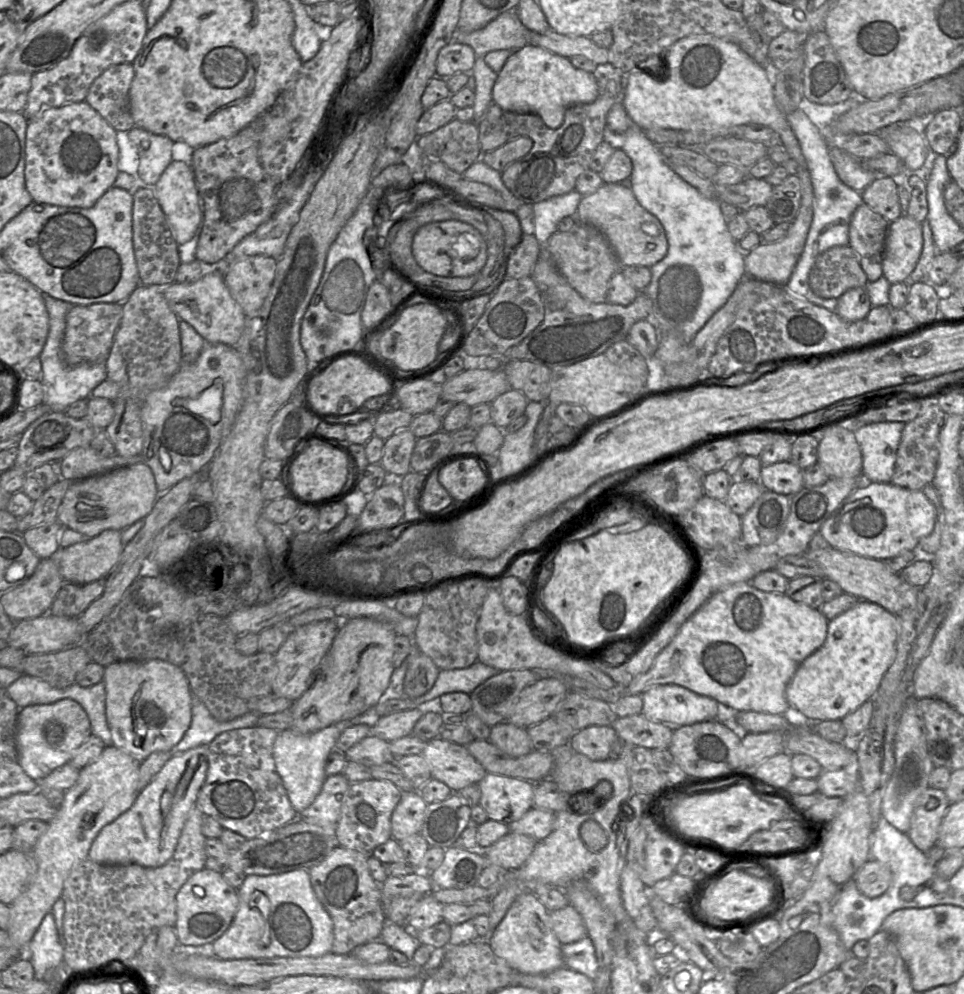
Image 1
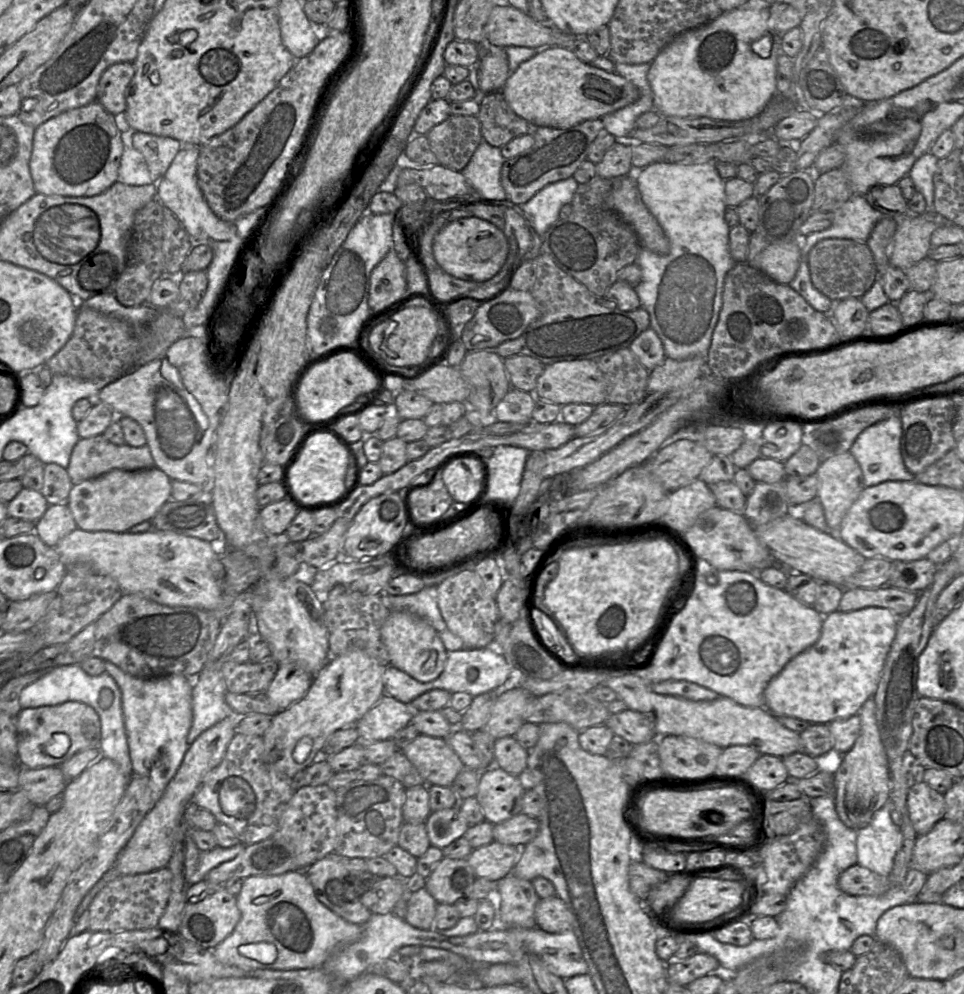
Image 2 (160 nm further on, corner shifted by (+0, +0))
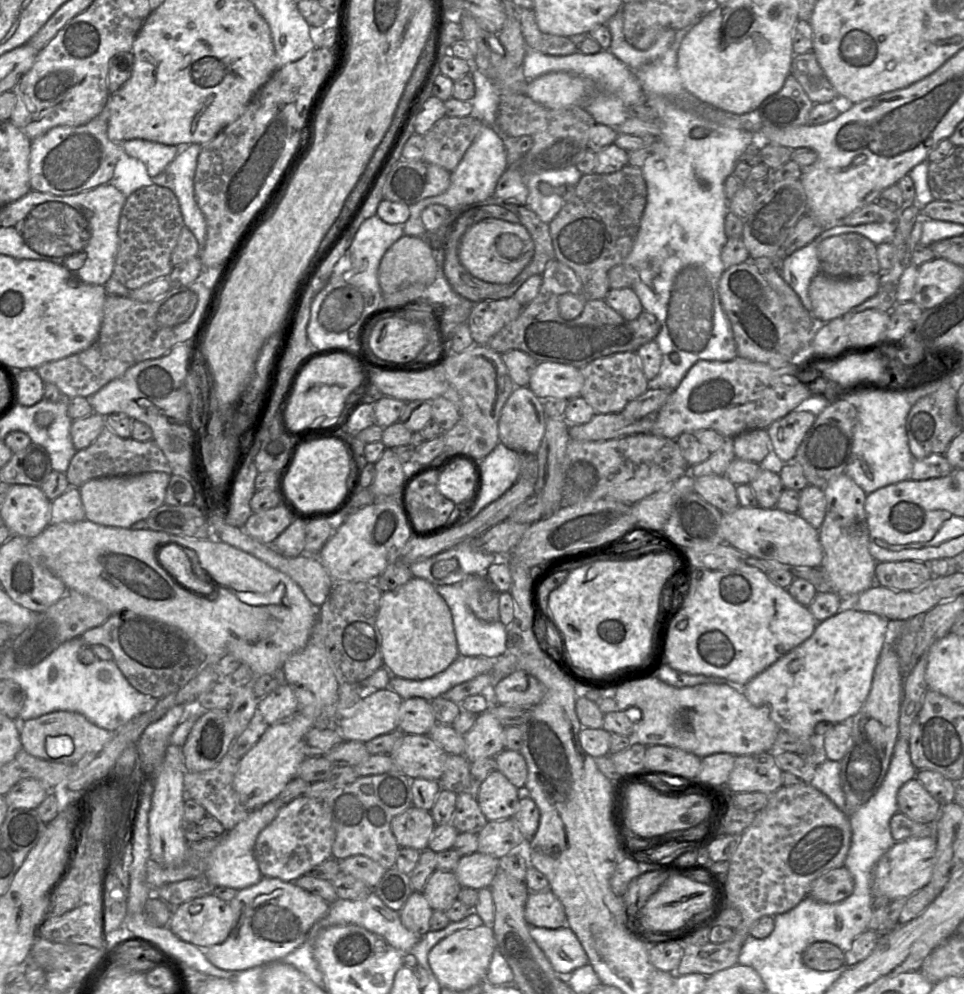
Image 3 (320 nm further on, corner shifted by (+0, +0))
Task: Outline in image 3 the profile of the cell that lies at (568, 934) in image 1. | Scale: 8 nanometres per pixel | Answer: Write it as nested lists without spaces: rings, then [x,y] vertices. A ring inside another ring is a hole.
[[[550,889],[529,893],[525,919],[529,925],[549,929],[558,929],[567,924],[564,907]]]

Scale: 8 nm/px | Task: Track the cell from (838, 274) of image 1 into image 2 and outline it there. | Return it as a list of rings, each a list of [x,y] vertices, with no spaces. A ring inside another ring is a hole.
[[[839,238],[821,240],[811,249],[809,271],[814,287],[833,302],[861,298],[879,277],[873,254],[865,243]]]

